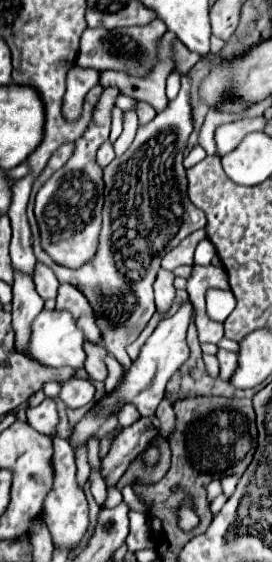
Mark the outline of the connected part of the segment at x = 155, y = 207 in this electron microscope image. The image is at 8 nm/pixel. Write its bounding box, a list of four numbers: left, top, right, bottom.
[28,77,206,373]

